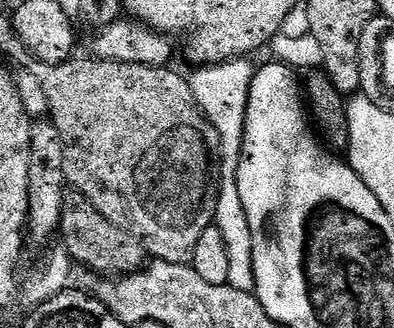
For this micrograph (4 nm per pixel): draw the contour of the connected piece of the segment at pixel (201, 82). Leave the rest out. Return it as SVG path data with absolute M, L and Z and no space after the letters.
M238 58L235 62L223 62L217 66L202 66L190 74L192 91L196 102L203 110L210 124L220 133L220 199L216 209L215 225L226 240L230 252L230 280L228 285L247 294L256 288L254 260L252 259L252 237L250 224L246 220L246 208L242 208L242 196L238 196L238 164L244 143L244 121L250 96L250 84L254 73L248 58Z

